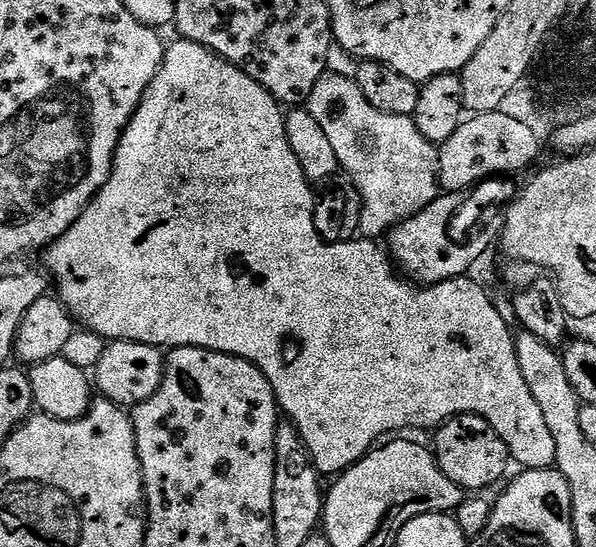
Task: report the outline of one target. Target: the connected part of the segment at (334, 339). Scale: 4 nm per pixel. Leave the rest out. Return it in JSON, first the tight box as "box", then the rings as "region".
{"box":[47,39,556,475],"region":[[[176,39],[176,42],[169,44],[164,50],[164,58],[160,64],[159,71],[154,75],[154,79],[150,83],[150,87],[146,87],[144,98],[141,99],[140,105],[136,108],[136,114],[130,119],[128,126],[124,128],[124,133],[120,136],[120,145],[116,148],[116,154],[112,160],[112,174],[108,176],[108,181],[98,191],[98,195],[89,205],[82,211],[80,218],[70,227],[70,231],[66,231],[66,235],[62,235],[51,245],[47,246],[48,253],[48,269],[51,280],[54,282],[55,292],[58,294],[60,302],[68,308],[69,313],[83,328],[94,331],[98,336],[108,341],[137,341],[138,343],[146,343],[147,345],[155,345],[157,347],[165,347],[169,350],[181,349],[187,345],[193,345],[199,349],[209,349],[215,353],[225,353],[226,355],[234,355],[246,359],[250,363],[254,363],[254,367],[258,367],[258,371],[262,371],[262,375],[266,375],[266,379],[270,383],[270,387],[276,396],[277,406],[286,412],[287,420],[295,425],[297,431],[302,435],[302,439],[306,443],[306,447],[310,451],[312,461],[316,464],[316,471],[321,475],[339,475],[350,466],[361,461],[366,454],[381,439],[387,438],[389,435],[396,435],[399,429],[408,429],[413,425],[416,429],[435,430],[452,417],[461,417],[464,413],[473,413],[479,417],[485,417],[494,427],[494,431],[498,431],[498,435],[502,439],[502,443],[506,443],[511,460],[520,464],[524,469],[551,469],[556,464],[556,452],[554,451],[554,438],[550,436],[550,431],[546,427],[546,418],[542,415],[542,410],[538,407],[538,402],[534,399],[534,395],[530,395],[530,387],[526,387],[526,379],[522,379],[522,367],[518,367],[518,355],[516,354],[516,338],[513,330],[509,325],[502,321],[502,318],[494,303],[486,295],[481,282],[479,280],[471,281],[471,276],[465,275],[455,277],[449,281],[443,281],[437,285],[425,285],[417,288],[411,280],[405,279],[398,272],[387,248],[380,243],[360,243],[364,245],[356,245],[357,243],[329,243],[321,237],[316,230],[316,203],[317,194],[312,194],[314,189],[313,182],[306,179],[306,175],[302,171],[302,167],[298,167],[298,159],[294,155],[294,151],[290,147],[290,139],[286,135],[286,123],[284,118],[285,110],[279,101],[270,96],[266,90],[259,85],[254,79],[250,79],[250,75],[246,75],[237,65],[232,65],[225,61],[215,53],[213,49],[207,49],[204,45],[199,45],[193,41]]]}

